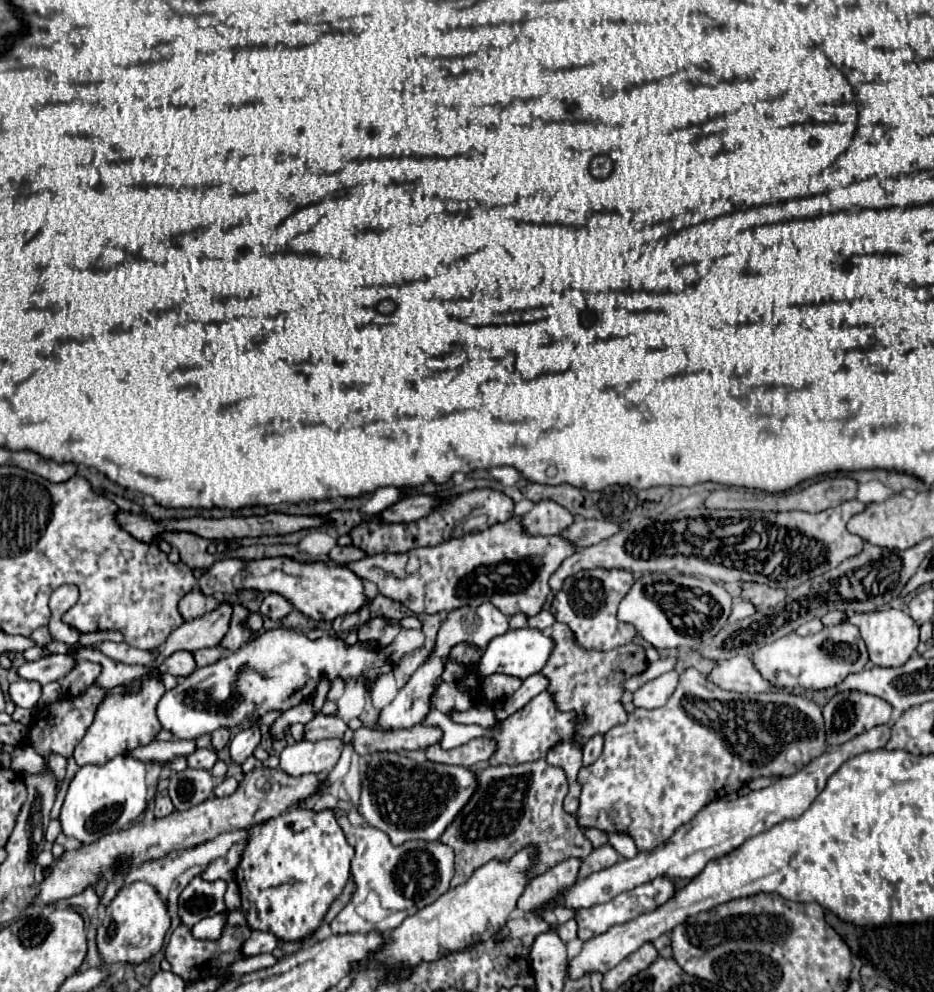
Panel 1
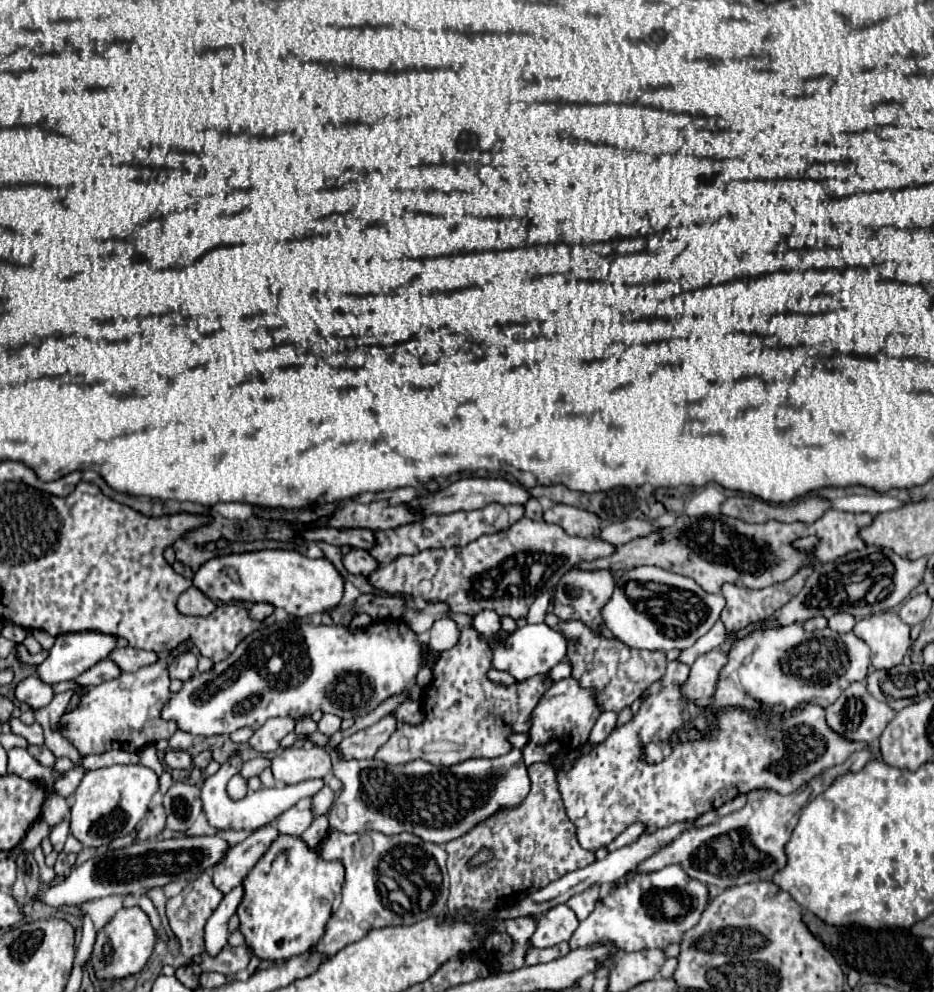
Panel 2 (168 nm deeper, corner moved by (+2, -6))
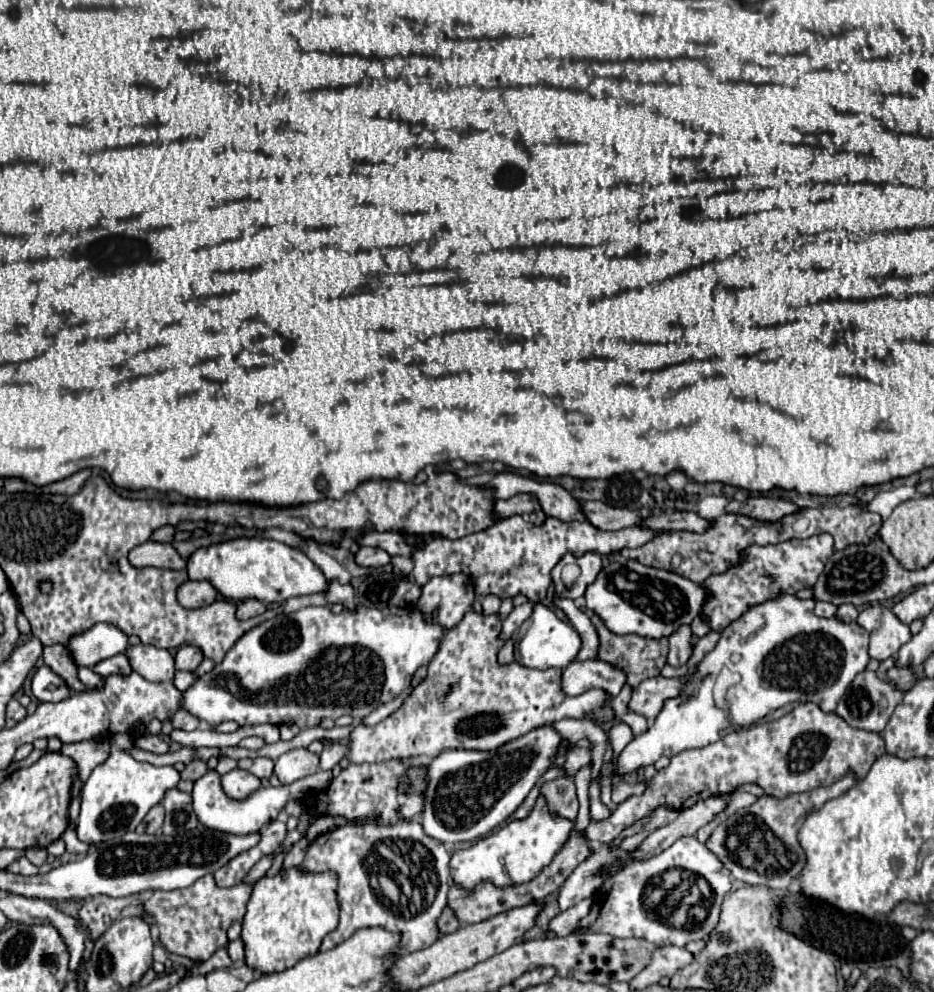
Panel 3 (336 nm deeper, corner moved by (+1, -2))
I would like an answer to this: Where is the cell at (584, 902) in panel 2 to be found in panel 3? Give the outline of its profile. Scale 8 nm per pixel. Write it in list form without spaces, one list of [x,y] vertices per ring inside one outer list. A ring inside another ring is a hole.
[[[584,899],[580,901],[578,905],[570,907],[568,911],[564,913],[558,913],[552,921],[550,921],[550,931],[556,935],[556,937],[566,937],[570,933],[574,933],[582,921],[582,917],[586,917],[586,913],[590,911],[592,907],[592,901],[590,899]]]

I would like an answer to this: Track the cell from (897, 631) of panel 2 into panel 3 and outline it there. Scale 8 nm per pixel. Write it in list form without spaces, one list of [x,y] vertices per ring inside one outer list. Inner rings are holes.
[[[870,605],[866,607],[856,623],[870,633],[870,657],[884,661],[898,653],[898,649],[910,641],[912,633],[888,607]]]

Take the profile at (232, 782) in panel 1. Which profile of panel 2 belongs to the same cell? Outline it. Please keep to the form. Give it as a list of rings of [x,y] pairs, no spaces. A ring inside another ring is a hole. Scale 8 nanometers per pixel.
[[[235,775],[229,785],[227,785],[227,795],[233,799],[233,801],[239,801],[241,797],[247,795],[247,781],[241,777],[241,775]]]

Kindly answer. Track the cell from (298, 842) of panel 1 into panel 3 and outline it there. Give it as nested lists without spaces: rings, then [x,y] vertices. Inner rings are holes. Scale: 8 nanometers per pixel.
[[[300,867],[280,871],[276,877],[262,877],[254,883],[248,911],[242,919],[242,941],[246,951],[246,965],[264,975],[284,971],[308,955],[316,955],[318,947],[330,931],[338,927],[338,901],[336,901],[336,873],[302,873]]]

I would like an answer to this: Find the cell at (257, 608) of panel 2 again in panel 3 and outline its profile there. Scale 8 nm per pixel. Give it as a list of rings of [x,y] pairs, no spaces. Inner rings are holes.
[[[246,599],[238,605],[238,611],[236,611],[236,617],[238,619],[250,619],[250,617],[256,617],[260,613],[266,611],[266,603],[258,601],[258,599]]]

